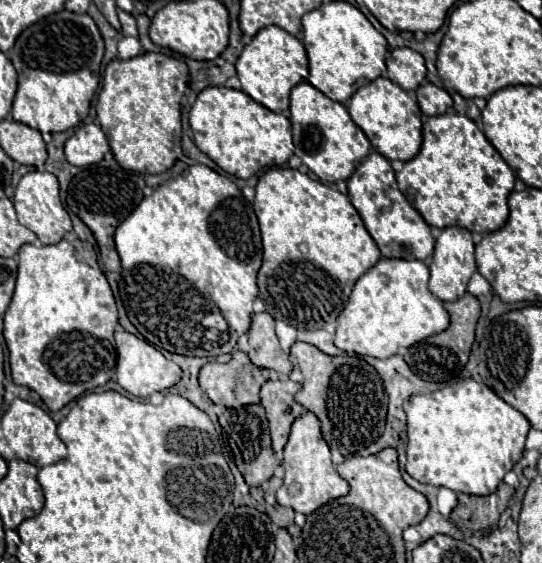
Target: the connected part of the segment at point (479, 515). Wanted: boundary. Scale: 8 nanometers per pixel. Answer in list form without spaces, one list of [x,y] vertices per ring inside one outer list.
[[[501,483],[496,492],[489,496],[458,495],[458,507],[452,511],[450,519],[460,527],[468,531],[490,531],[500,517],[500,511],[506,509],[506,503],[515,489],[505,483]]]

